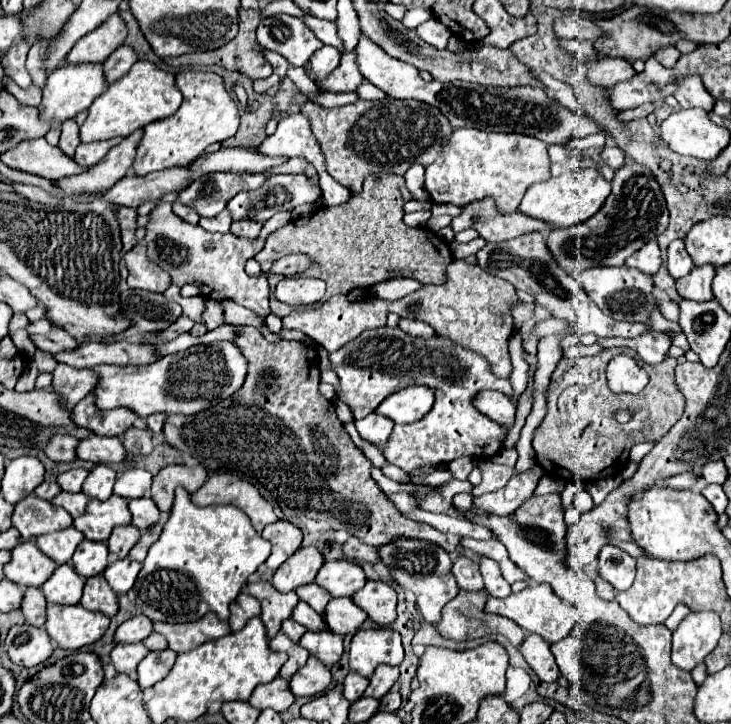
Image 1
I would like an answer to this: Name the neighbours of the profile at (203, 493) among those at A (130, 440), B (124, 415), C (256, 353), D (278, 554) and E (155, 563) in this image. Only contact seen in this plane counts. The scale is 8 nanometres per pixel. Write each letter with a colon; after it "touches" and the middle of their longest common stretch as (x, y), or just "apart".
A: apart
B: apart
C: touches (234, 474)
D: touches (268, 524)
E: touches (227, 504)

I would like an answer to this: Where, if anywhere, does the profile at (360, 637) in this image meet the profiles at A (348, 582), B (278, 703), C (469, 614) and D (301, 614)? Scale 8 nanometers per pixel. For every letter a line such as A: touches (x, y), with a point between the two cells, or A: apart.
A: apart
B: apart
C: apart
D: apart

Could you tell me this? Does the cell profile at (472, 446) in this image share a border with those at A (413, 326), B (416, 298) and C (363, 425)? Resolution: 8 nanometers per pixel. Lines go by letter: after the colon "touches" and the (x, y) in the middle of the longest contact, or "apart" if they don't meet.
A: touches (413, 335)
B: touches (476, 353)
C: touches (388, 436)

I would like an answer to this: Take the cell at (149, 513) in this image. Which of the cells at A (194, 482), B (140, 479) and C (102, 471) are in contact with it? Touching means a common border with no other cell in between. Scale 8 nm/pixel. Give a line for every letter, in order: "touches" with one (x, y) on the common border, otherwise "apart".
A: touches (155, 503)
B: touches (138, 497)
C: apart

